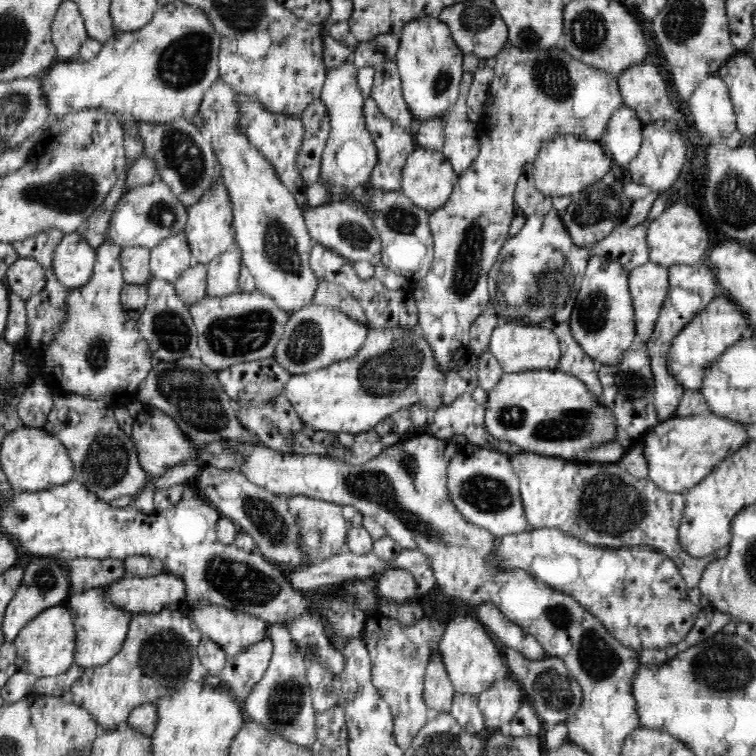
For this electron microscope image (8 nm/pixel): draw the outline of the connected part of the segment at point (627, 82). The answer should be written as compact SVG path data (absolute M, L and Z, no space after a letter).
M652 64L627 67L616 76L623 104L633 108L644 125L674 116L668 86Z

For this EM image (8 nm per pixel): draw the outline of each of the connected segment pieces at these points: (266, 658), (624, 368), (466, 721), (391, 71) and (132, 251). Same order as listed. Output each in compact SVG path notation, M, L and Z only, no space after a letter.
M264 638L261 642L257 644L252 644L247 650L244 650L242 653L239 653L236 657L228 657L226 660L226 664L224 669L218 675L221 678L221 686L229 693L235 700L238 702L238 706L242 708L242 718L244 718L244 723L250 721L248 716L243 712L244 702L246 702L246 698L250 695L252 688L258 684L257 682L263 677L263 674L268 669L270 664L270 660L272 657L273 645L270 641L270 638Z
M638 339L634 340L624 353L622 362L616 366L598 364L598 378L602 383L600 402L611 410L618 429L624 430L634 440L640 440L659 423L654 408L654 375L651 371L651 360L646 343Z
M456 693L449 712L464 732L478 734L485 727L484 716L478 706L478 696Z
M388 60L382 70L376 72L374 86L371 88L371 97L378 107L390 120L410 132L414 130L411 112L403 100L401 78L398 76L397 64Z
M129 246L121 249L121 267L126 285L147 285L152 280L150 272L151 249Z

